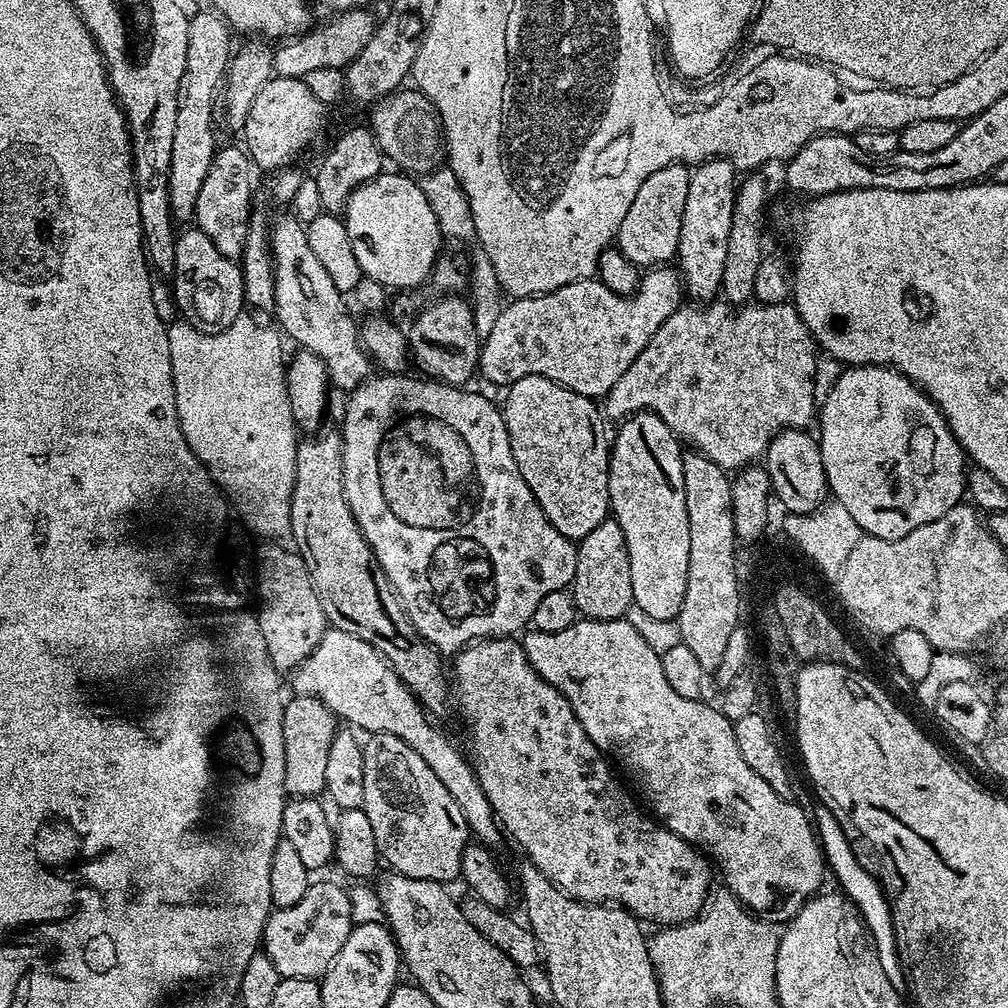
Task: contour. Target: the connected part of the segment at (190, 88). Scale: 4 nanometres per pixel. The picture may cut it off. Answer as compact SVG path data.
M200 10L197 13L197 16L193 15L188 21L186 70L178 86L178 118L174 122L174 150L170 150L168 197L172 218L176 222L191 221L195 217L202 182L206 179L210 162L218 151L212 123L215 122L216 116L218 120L218 97L228 75L228 62L234 51L234 36L228 23L211 10Z

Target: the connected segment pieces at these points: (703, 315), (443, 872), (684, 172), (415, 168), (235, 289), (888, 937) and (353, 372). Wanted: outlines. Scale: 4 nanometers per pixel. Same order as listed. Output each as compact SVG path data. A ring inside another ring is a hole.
M712 302L707 306L688 307L692 308L687 308L687 306L677 308L674 314L670 314L670 318L666 318L666 322L662 322L662 326L658 326L654 338L650 338L650 342L646 342L646 350L642 350L642 354L638 354L638 358L634 358L634 362L630 362L630 370L626 370L626 374L622 374L622 378L618 378L618 382L614 382L608 395L603 397L603 415L609 421L620 422L636 412L654 412L658 418L662 418L662 422L666 422L670 426L670 430L676 435L677 440L683 442L689 449L698 451L706 458L710 458L710 462L714 462L720 468L739 470L755 465L759 461L756 459L759 456L761 459L767 453L768 443L779 432L783 432L786 428L807 429L811 420L813 423L818 412L818 396L816 400L818 345L813 340L808 327L802 322L800 315L796 313L795 307L788 302L782 304L749 302L737 308L727 302Z
M371 733L362 747L363 809L374 829L381 861L388 863L391 871L410 878L441 882L457 879L470 833L450 790L438 782L438 774L422 762L422 757L394 734Z
M682 164L662 166L662 170L654 170L654 174L642 182L634 202L630 202L630 210L626 210L626 218L622 218L622 226L614 241L615 247L626 254L626 258L634 262L637 268L651 270L667 265L675 257L678 234L682 234L682 210L686 206L689 186L690 171Z
M408 86L403 90L391 92L372 104L370 111L370 131L380 148L381 157L387 163L388 160L392 163L389 165L395 166L401 173L415 174L420 178L441 167L446 149L440 118L436 114L436 109L419 90Z
M195 226L181 231L174 246L174 274L170 278L176 304L185 321L200 332L221 332L242 315L246 308L244 273L235 260L226 258Z
M827 803L818 805L812 810L812 820L817 831L817 839L821 844L821 851L825 856L825 863L829 871L836 876L845 897L858 906L859 915L863 923L872 933L878 954L880 954L881 965L888 977L888 981L894 988L902 991L907 989L907 977L900 964L900 956L896 950L896 931L893 929L894 914L891 903L888 902L875 878L860 864L843 826L836 818L837 813Z
M287 215L271 221L268 237L276 279L275 323L289 341L292 339L294 343L301 344L298 346L303 351L312 352L324 363L333 389L341 388L344 394L351 393L352 389L369 379L370 357L360 345L358 324L357 321L352 321L352 316L348 313L349 305L346 303L345 293L340 292L338 286L334 286L325 268L318 263L314 250L310 250L307 227L301 224L295 215Z

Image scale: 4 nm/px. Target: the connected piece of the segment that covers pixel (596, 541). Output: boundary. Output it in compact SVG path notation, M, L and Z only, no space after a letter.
M615 518L604 520L602 526L586 534L586 538L576 544L576 569L570 591L577 613L585 620L622 620L627 617L628 609L633 607L634 586L630 586L630 554L626 550L626 538Z

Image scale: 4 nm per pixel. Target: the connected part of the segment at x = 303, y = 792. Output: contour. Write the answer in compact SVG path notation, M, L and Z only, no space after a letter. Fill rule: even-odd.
M293 695L291 699L285 703L282 714L284 791L292 798L316 798L324 792L326 786L326 762L330 755L330 742L338 731L338 717L313 696Z

